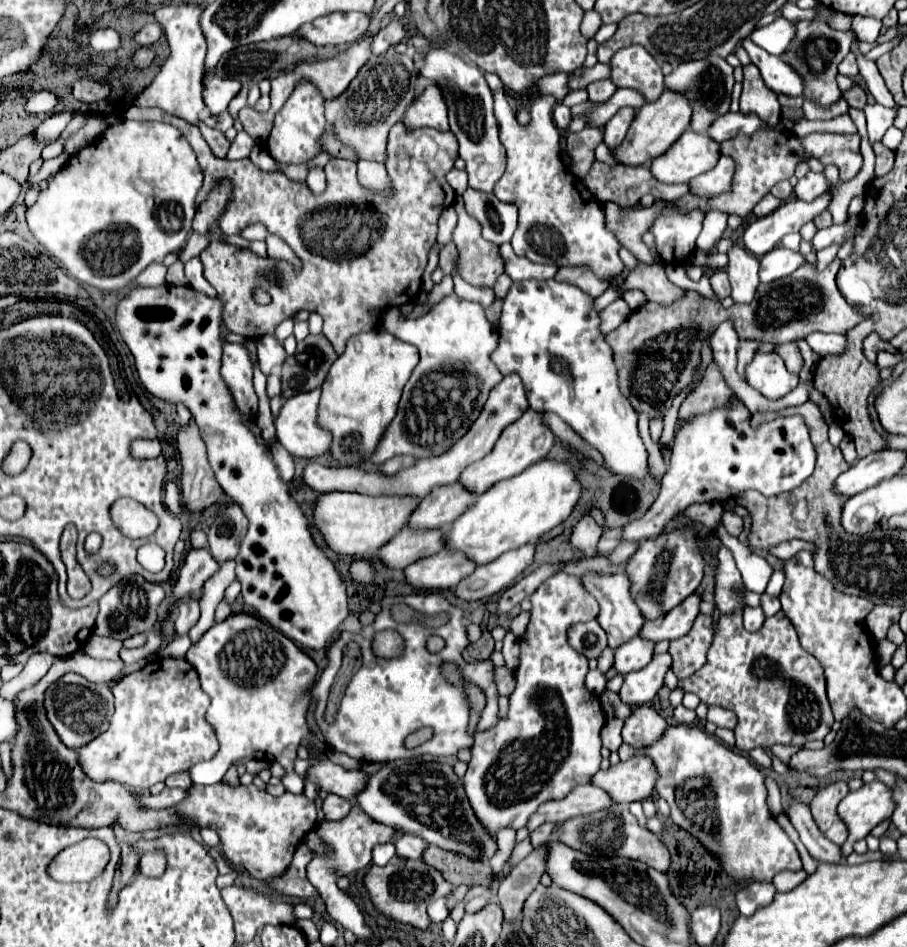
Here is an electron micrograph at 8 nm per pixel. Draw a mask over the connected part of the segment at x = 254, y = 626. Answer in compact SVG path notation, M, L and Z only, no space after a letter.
M244 612L216 622L200 642L188 650L186 660L198 672L202 690L210 696L206 718L220 742L220 750L212 760L190 768L192 782L222 782L234 762L254 758L254 754L266 754L282 764L284 788L302 792L304 780L294 772L294 762L302 738L310 732L306 716L310 704L308 692L318 674L314 660L262 618Z

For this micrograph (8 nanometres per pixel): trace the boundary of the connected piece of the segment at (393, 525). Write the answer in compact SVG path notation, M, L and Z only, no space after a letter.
M330 492L322 494L314 500L312 516L314 526L322 534L326 546L340 554L350 556L354 560L370 558L380 546L384 546L396 532L406 526L412 510L418 506L418 500L396 498L396 496L362 496L356 492Z

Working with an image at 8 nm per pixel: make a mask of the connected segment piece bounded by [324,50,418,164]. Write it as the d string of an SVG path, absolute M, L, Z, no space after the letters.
M388 50L386 54L370 58L352 80L344 96L336 96L336 100L326 100L324 116L326 116L326 134L332 134L342 148L348 148L354 160L386 160L386 140L390 128L404 118L406 108L414 100L414 82L418 70L414 62L404 56Z

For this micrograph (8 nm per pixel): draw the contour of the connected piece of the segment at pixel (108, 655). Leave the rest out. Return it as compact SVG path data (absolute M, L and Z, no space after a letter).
M92 636L92 640L86 646L86 654L96 660L120 660L118 656L120 650L122 650L122 642L102 636Z

